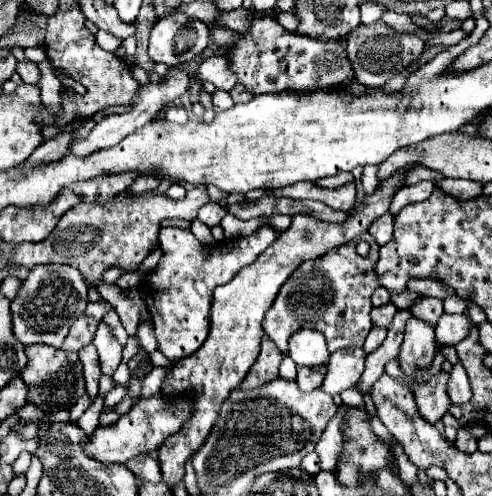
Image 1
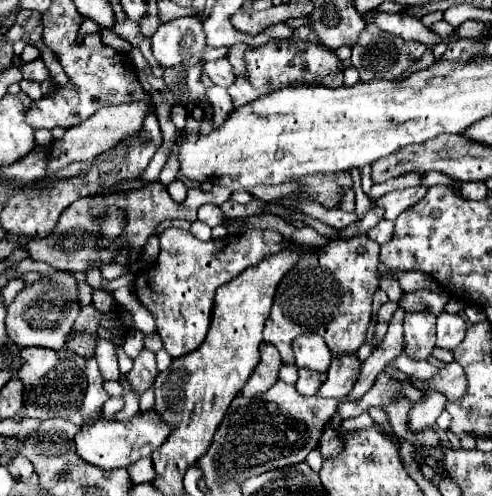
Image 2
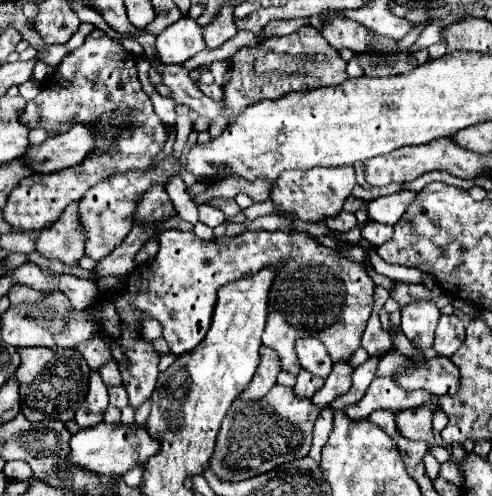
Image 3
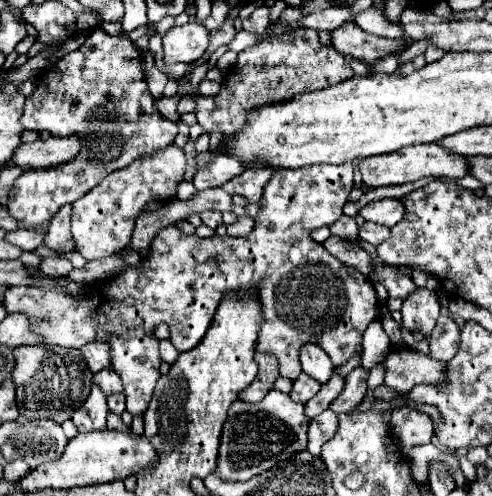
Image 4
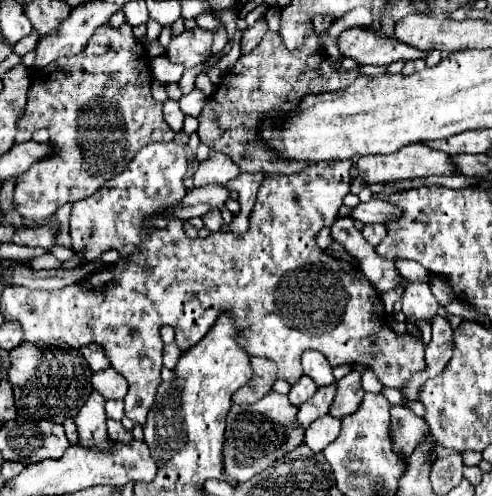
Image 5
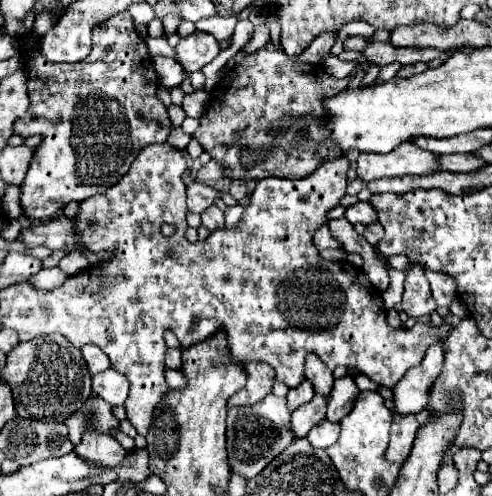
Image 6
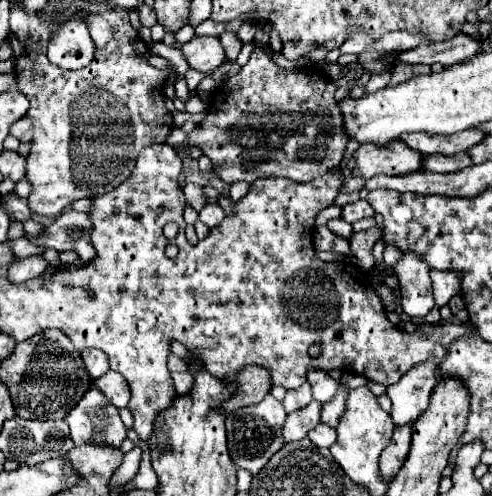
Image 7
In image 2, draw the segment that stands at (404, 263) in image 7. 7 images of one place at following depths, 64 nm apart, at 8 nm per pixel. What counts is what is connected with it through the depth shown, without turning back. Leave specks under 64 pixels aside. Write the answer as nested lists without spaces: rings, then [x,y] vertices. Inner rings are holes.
[[[406,312],[404,316],[404,340],[408,344],[406,354],[414,360],[428,360],[434,348],[436,316],[432,312]]]

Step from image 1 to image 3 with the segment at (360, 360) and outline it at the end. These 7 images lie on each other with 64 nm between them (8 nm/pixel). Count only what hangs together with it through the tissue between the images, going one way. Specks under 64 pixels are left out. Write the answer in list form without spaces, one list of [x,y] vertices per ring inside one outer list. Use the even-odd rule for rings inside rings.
[[[348,362],[334,364],[330,376],[326,378],[326,384],[312,396],[312,402],[316,404],[316,408],[326,408],[334,398],[348,392],[350,382],[352,382],[352,368],[348,366]]]

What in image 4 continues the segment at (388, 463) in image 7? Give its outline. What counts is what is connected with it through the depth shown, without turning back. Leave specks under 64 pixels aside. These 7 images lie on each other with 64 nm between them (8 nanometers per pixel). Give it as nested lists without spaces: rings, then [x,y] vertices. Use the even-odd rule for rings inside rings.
[[[408,406],[392,410],[390,426],[392,426],[392,434],[400,444],[400,452],[404,452],[404,456],[410,448],[428,444],[434,436],[434,426],[430,416]]]

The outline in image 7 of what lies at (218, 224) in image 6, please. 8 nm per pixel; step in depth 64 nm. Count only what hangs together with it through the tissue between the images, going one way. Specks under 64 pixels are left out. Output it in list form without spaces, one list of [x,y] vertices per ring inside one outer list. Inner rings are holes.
[[[206,204],[206,206],[198,212],[198,218],[200,218],[208,228],[214,228],[214,226],[218,226],[218,224],[224,220],[224,210],[222,210],[218,204]]]

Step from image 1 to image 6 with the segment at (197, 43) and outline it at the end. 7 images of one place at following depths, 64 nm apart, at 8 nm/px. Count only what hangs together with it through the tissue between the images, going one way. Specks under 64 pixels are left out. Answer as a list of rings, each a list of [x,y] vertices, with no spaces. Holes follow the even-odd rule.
[[[192,34],[188,38],[182,38],[176,46],[176,58],[188,74],[202,70],[218,56],[218,52],[218,40],[210,34]]]

